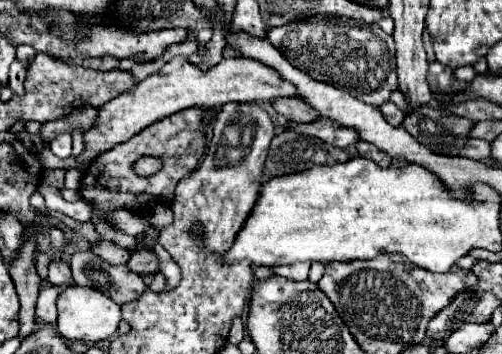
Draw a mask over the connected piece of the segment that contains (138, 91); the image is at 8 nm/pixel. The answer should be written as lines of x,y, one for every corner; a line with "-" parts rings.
173,57
157,73
149,75
147,79
137,83
133,89
121,93
119,97
111,99
109,103
97,109
97,119
93,127
83,133
85,149
75,159
79,163
89,163
103,151
109,151
115,145
129,141
133,135
137,135
139,131
143,131
147,125
155,123
157,119
163,119
167,115
173,115
189,107
219,109
229,101
251,103
251,101
275,101
281,97
293,99
293,97
299,97
299,91
295,89
293,83
283,79
275,69
265,67
263,63
255,59
247,59
247,57
223,59
219,65
203,73
195,65
191,65
187,57

